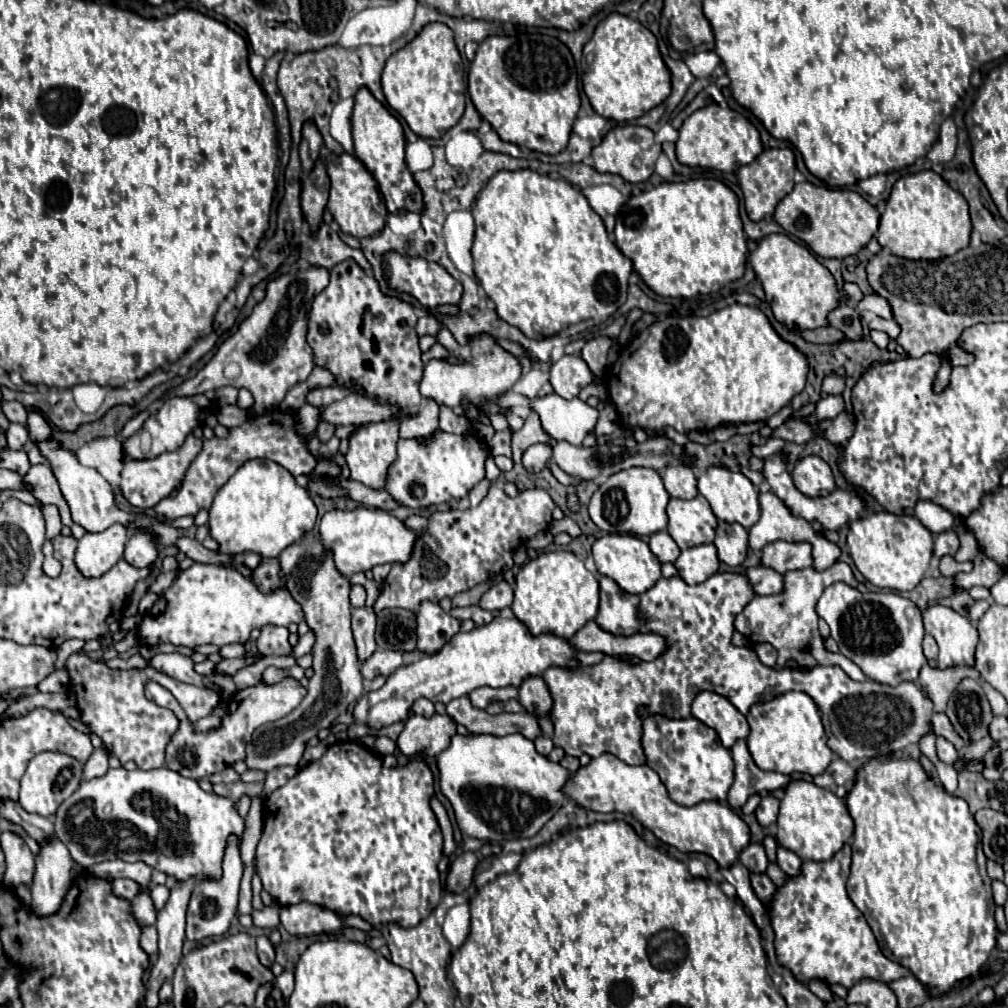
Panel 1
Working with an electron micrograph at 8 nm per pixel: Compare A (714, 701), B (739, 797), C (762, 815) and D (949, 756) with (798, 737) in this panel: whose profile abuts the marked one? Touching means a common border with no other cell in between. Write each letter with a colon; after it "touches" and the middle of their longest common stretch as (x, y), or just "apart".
A: touches (749, 727)
B: touches (757, 765)
C: apart
D: apart

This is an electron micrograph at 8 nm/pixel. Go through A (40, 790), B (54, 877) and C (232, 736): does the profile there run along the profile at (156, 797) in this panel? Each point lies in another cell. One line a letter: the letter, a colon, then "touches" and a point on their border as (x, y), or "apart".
A: touches (66, 799)
B: touches (66, 847)
C: touches (180, 774)

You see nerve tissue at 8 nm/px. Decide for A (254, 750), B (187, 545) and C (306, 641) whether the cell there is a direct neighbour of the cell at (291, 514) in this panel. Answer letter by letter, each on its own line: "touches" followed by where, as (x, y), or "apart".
A: touches (290, 546)
B: touches (225, 554)
C: apart

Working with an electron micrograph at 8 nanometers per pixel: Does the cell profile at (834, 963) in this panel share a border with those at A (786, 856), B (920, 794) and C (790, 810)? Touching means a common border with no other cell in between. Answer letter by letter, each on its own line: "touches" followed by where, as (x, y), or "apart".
A: touches (797, 875)
B: touches (866, 919)
C: touches (827, 859)

